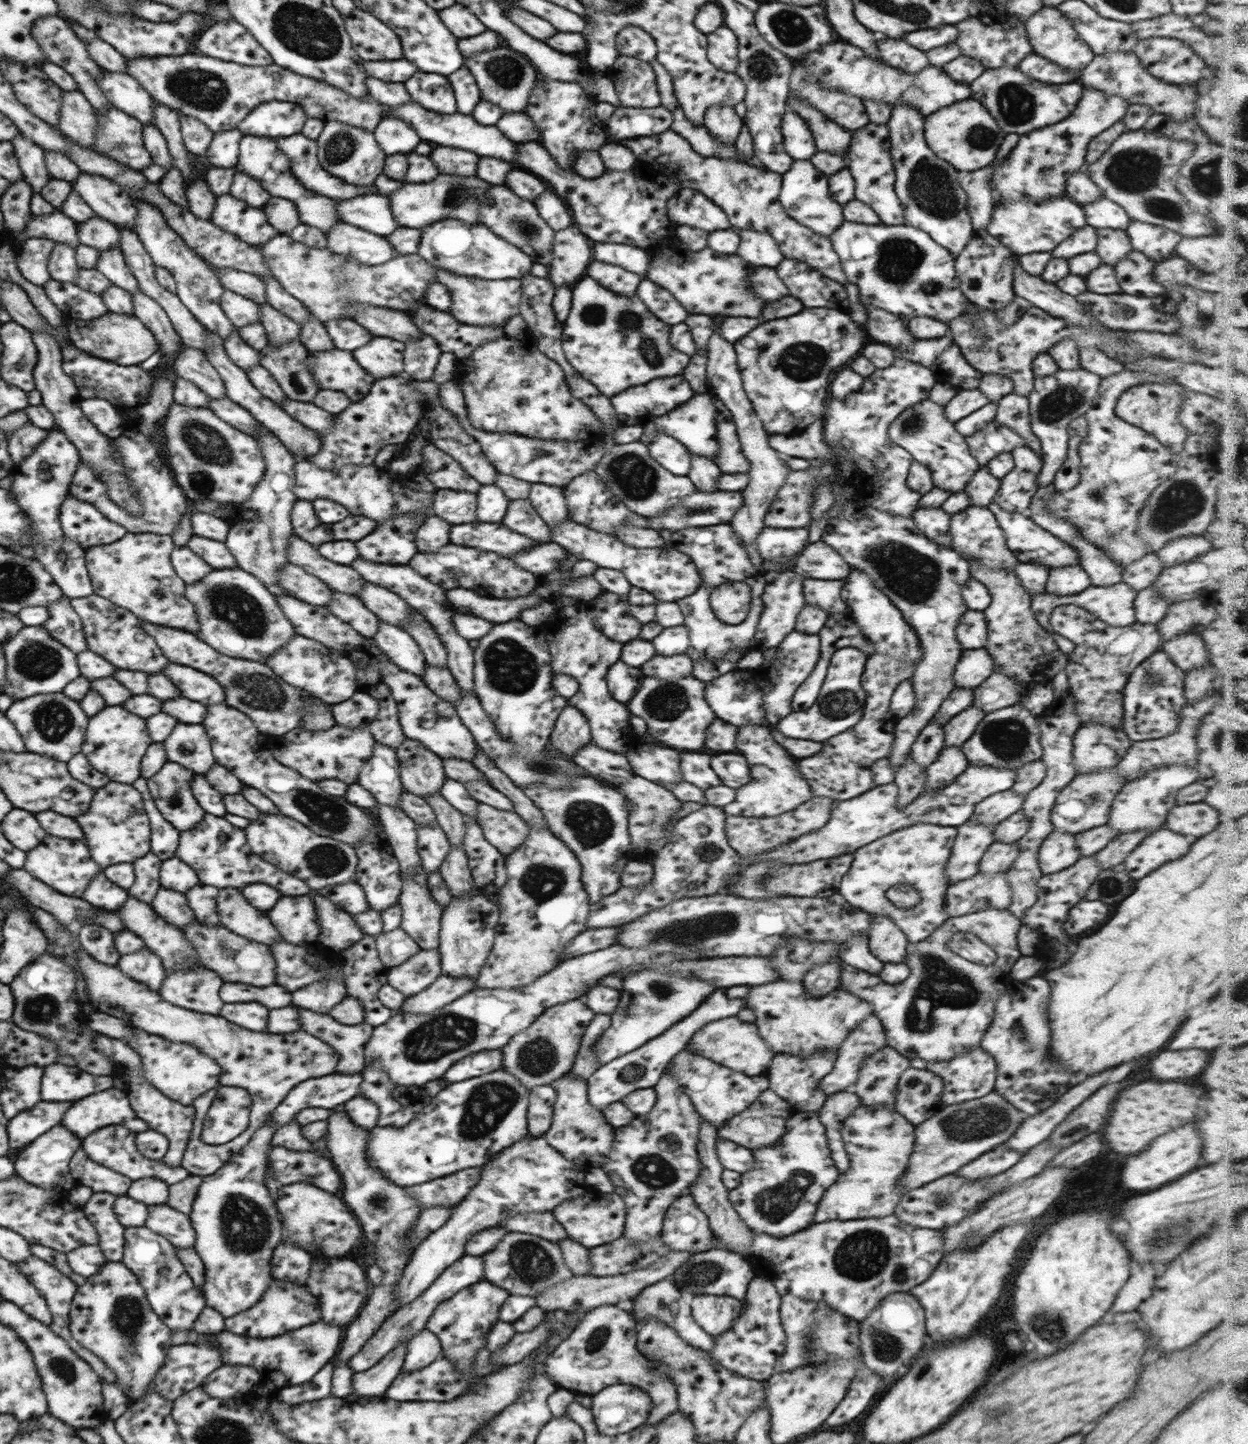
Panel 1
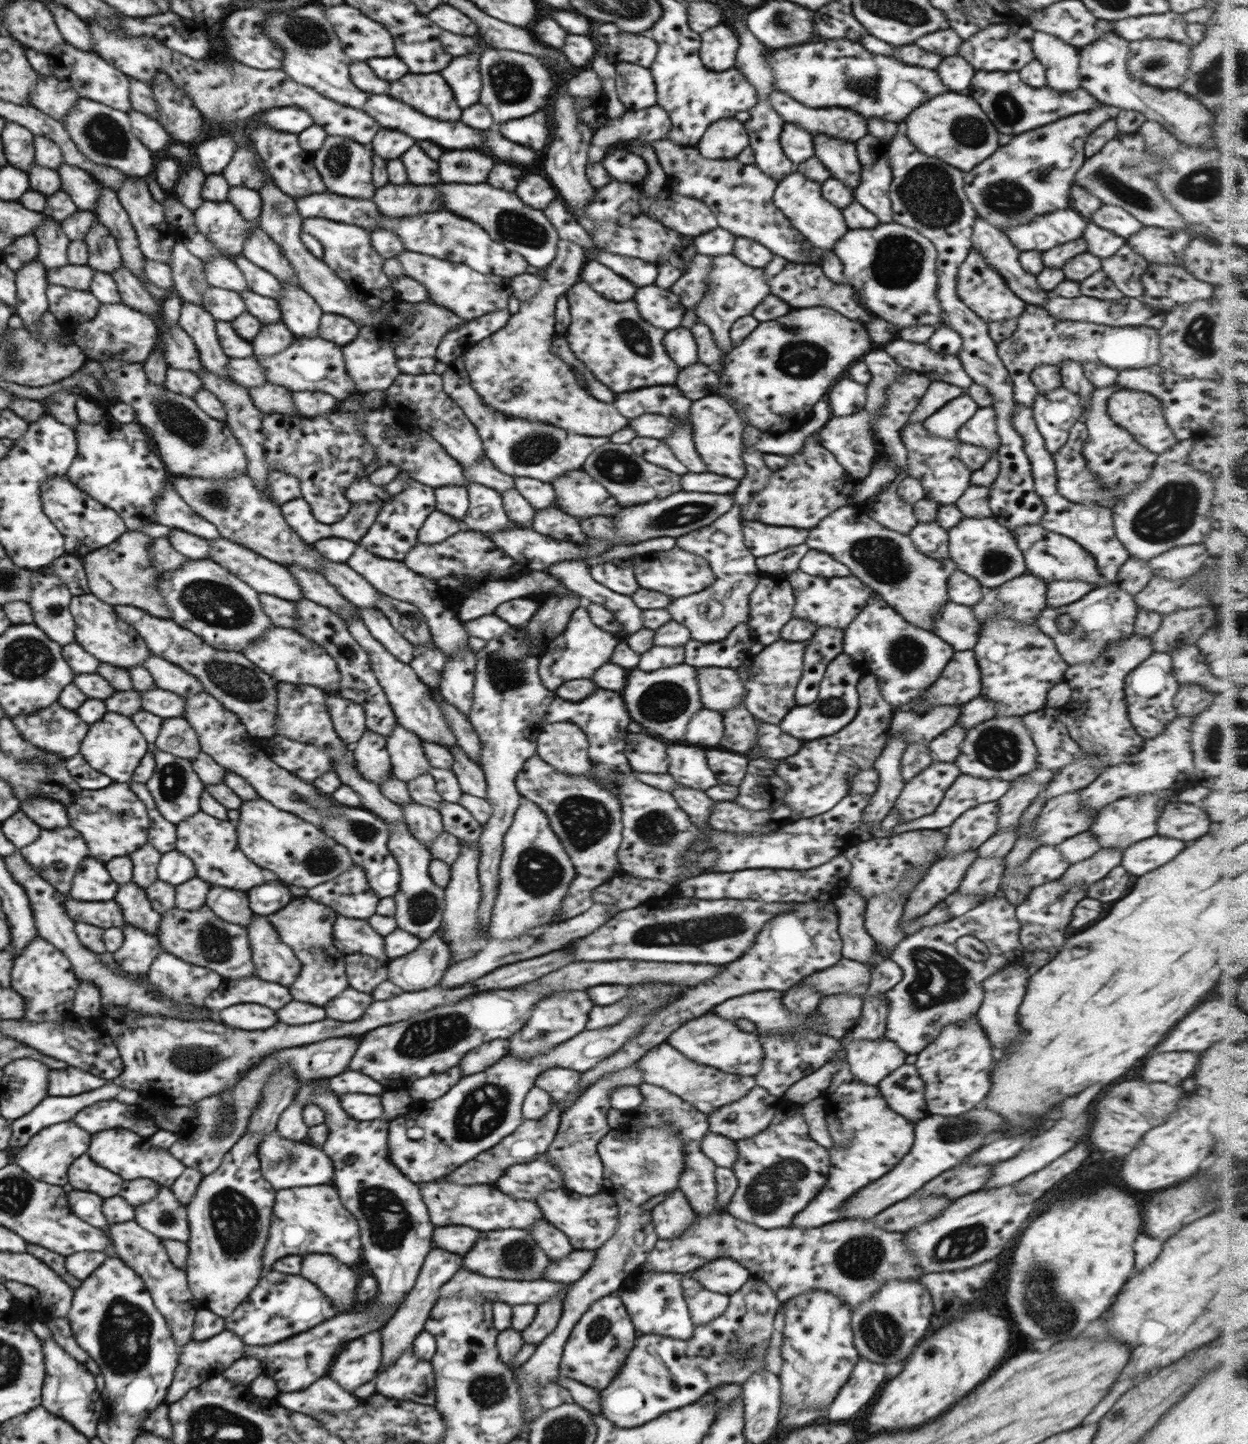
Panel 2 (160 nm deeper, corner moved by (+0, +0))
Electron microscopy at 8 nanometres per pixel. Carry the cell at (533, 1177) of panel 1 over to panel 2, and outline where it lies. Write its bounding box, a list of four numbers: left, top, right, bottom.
[492,1153,564,1202]

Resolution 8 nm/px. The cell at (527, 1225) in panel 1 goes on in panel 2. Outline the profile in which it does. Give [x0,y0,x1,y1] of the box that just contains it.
[419,1179,544,1232]

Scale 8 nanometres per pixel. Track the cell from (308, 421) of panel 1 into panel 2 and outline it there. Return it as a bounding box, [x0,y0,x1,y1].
[248,383,300,417]

